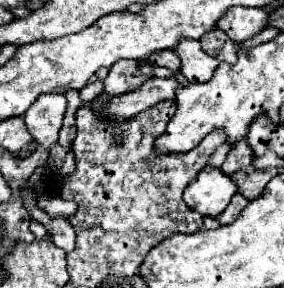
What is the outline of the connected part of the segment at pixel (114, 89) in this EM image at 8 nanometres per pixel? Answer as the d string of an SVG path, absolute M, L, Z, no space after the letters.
M121 59L109 69L109 75L103 81L103 93L93 101L93 111L107 107L109 99L139 89L147 79L153 79L153 67L147 61L129 61Z

